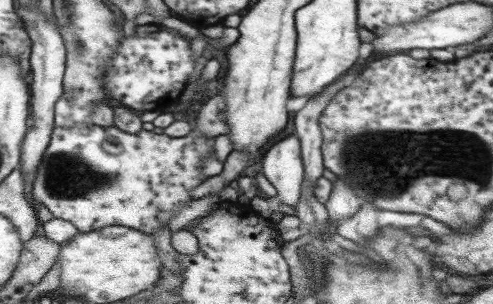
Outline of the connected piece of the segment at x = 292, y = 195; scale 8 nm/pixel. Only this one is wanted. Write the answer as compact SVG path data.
M292 134L274 144L259 157L259 168L274 186L278 200L296 209L305 174L299 138Z

